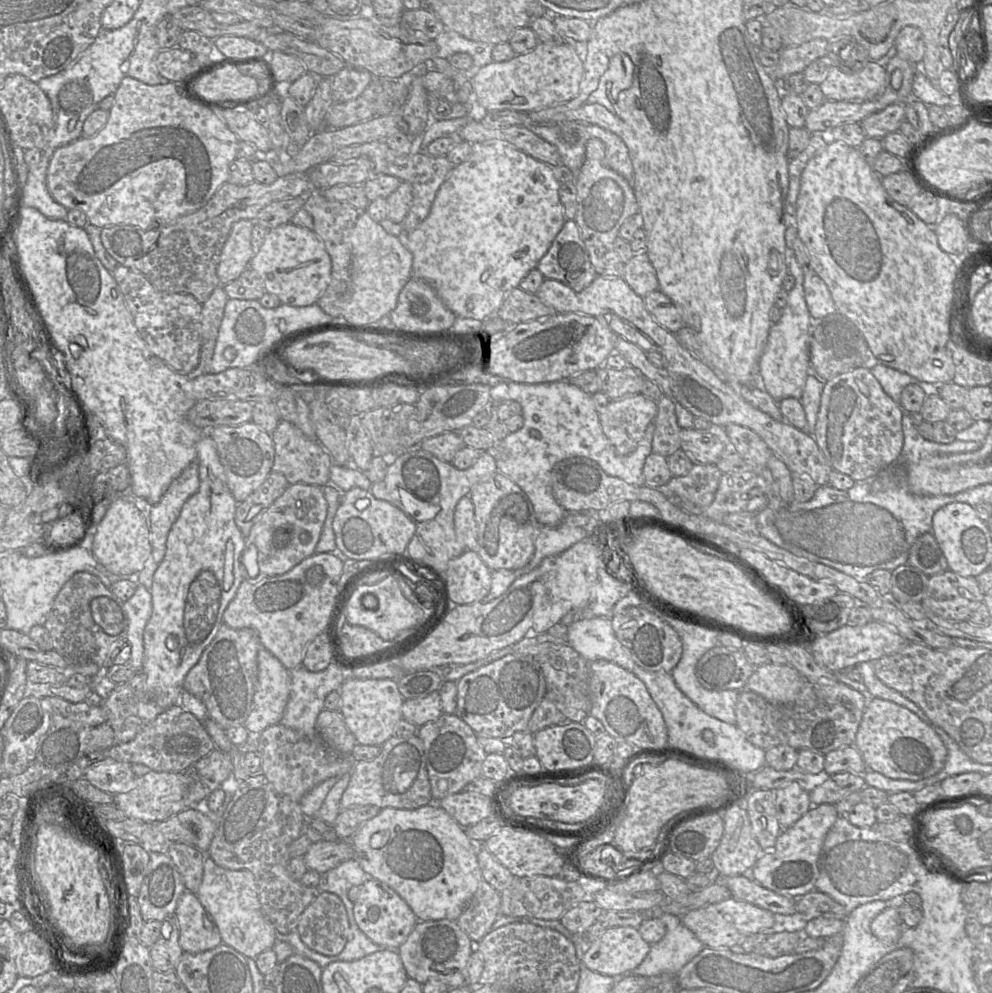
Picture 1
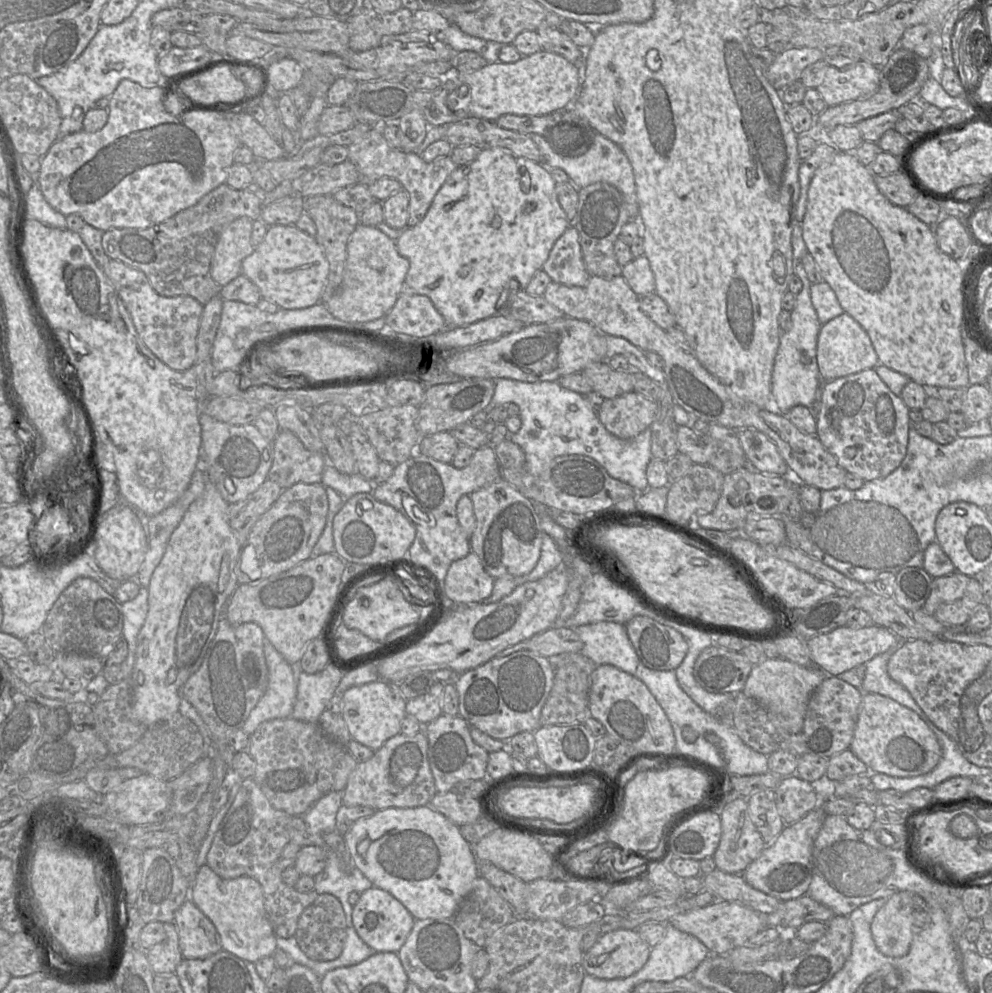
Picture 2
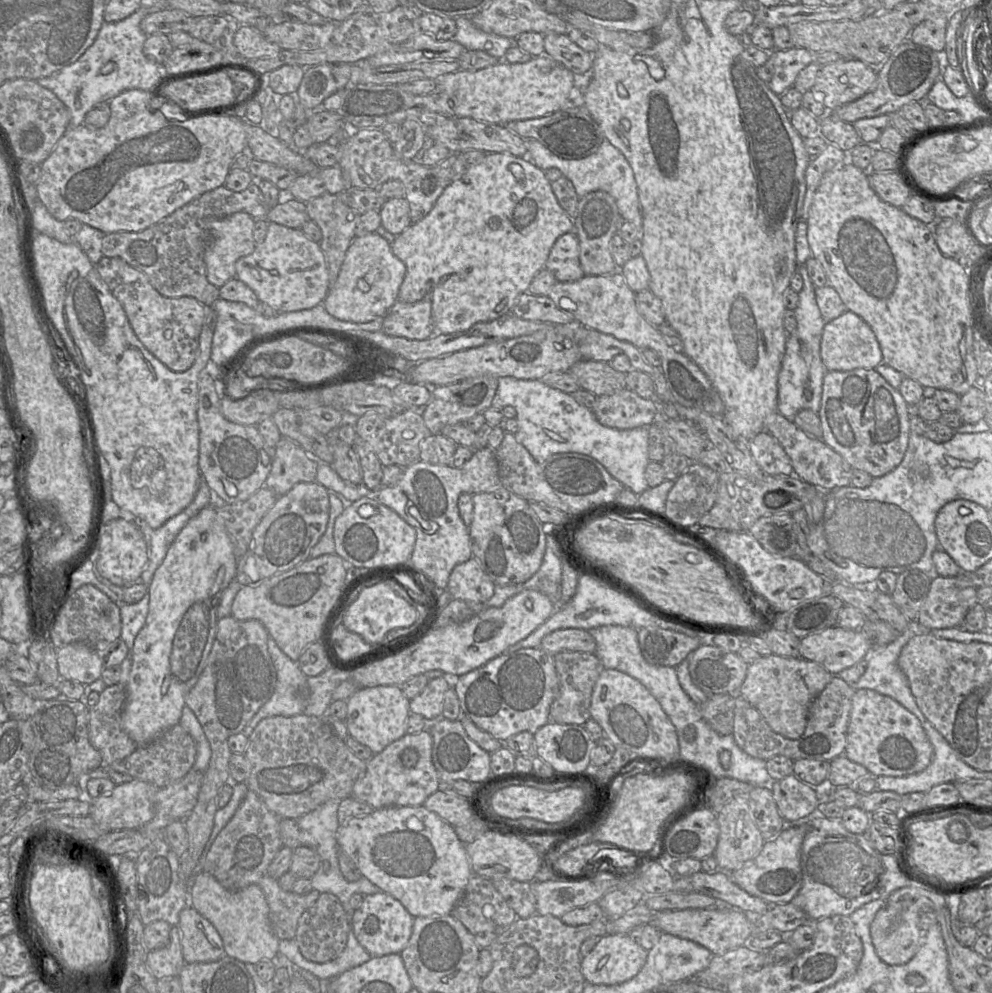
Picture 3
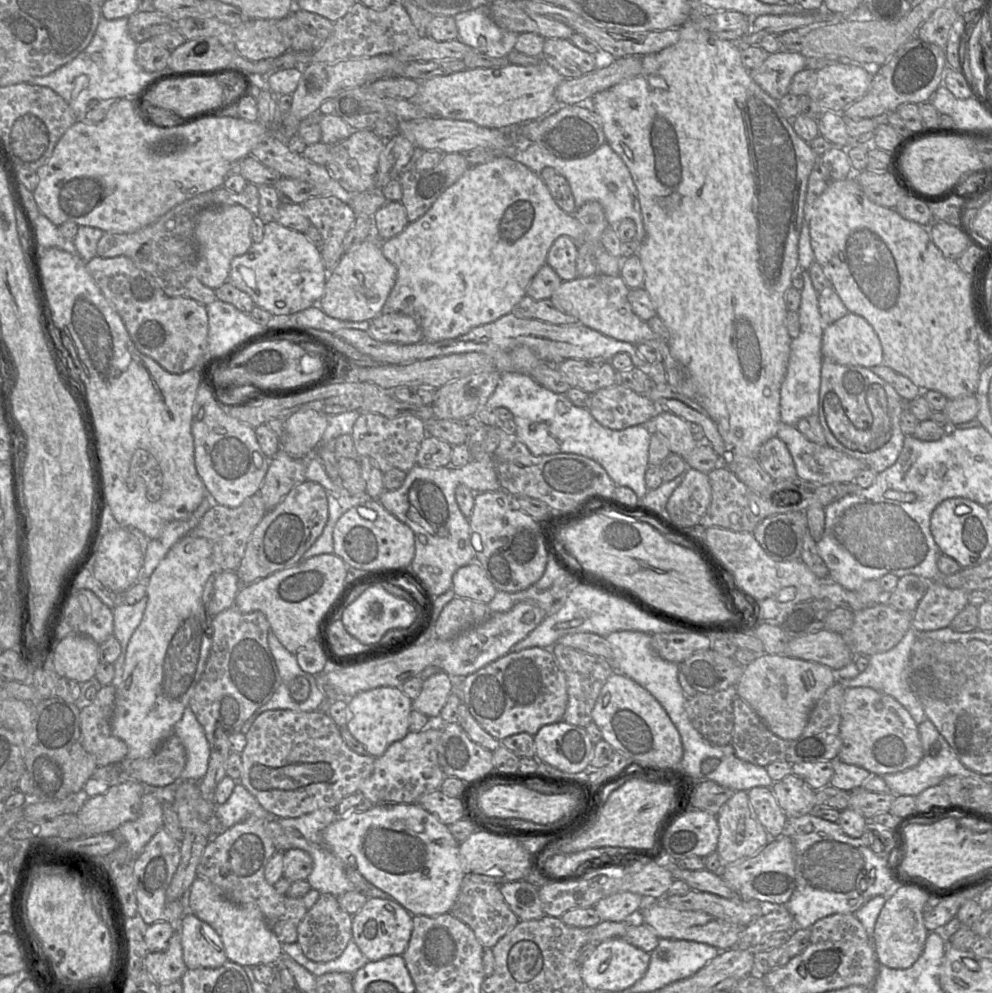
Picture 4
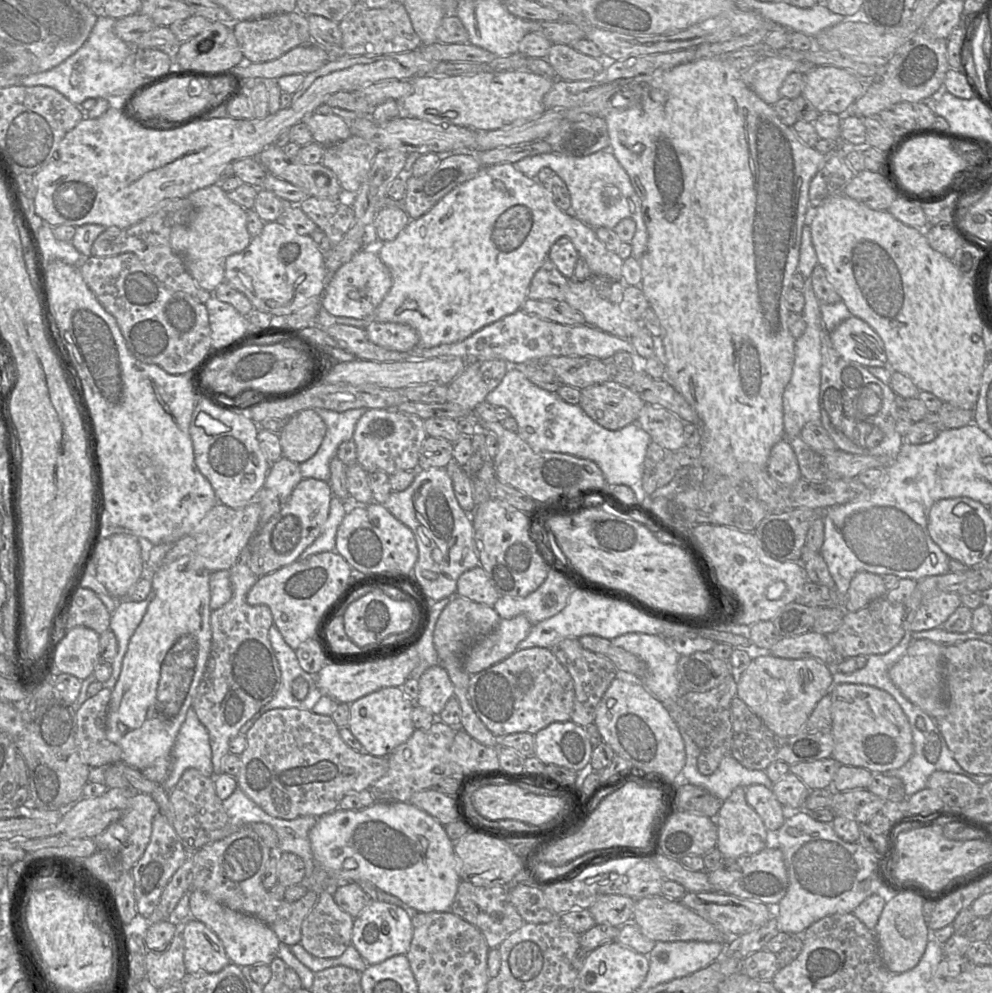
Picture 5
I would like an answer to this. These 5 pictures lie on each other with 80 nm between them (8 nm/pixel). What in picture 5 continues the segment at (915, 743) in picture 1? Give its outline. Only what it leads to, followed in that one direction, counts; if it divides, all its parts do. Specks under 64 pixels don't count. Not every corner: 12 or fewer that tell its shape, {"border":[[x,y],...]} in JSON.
{"border":[[830,690],[831,757],[882,773],[914,752],[907,716],[887,692]]}

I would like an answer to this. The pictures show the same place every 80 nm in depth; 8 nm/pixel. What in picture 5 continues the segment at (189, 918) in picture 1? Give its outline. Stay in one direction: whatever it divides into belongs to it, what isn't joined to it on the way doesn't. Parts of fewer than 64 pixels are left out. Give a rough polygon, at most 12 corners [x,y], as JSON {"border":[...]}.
{"border":[[189,919],[182,931],[188,975],[230,962],[218,936]]}

